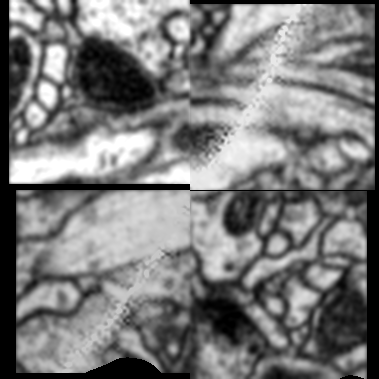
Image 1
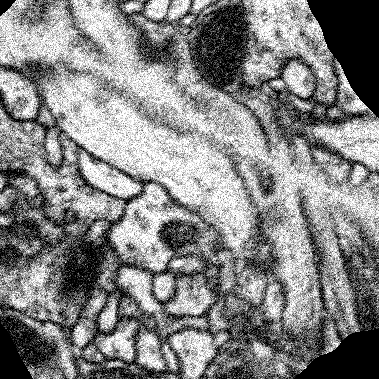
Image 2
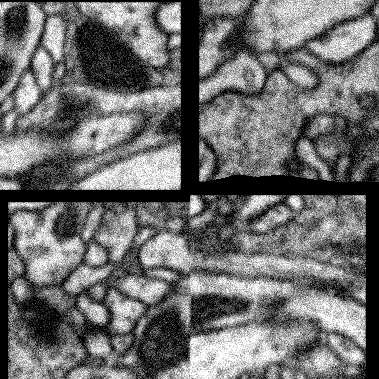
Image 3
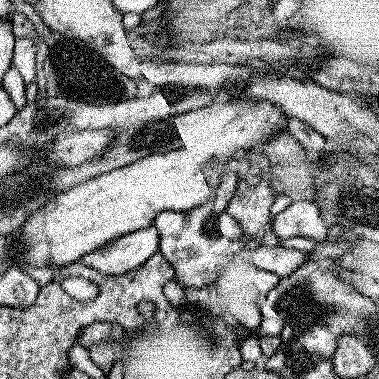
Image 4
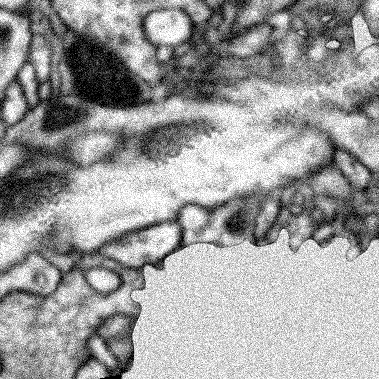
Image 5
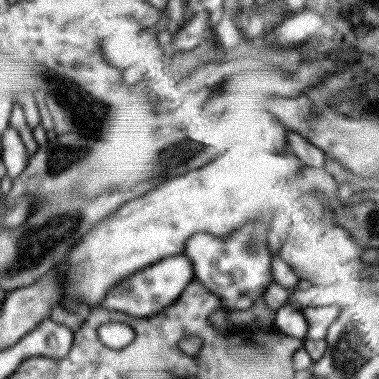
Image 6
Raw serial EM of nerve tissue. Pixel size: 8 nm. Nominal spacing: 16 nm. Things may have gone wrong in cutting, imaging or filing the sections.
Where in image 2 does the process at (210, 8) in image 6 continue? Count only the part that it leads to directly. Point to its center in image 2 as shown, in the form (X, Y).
(356, 175)

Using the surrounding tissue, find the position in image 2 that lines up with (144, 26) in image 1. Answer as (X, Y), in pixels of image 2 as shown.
(279, 46)

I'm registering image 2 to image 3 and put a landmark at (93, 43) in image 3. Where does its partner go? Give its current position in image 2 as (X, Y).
(225, 28)

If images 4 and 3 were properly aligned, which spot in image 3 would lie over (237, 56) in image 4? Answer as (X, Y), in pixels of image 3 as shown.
(281, 270)

